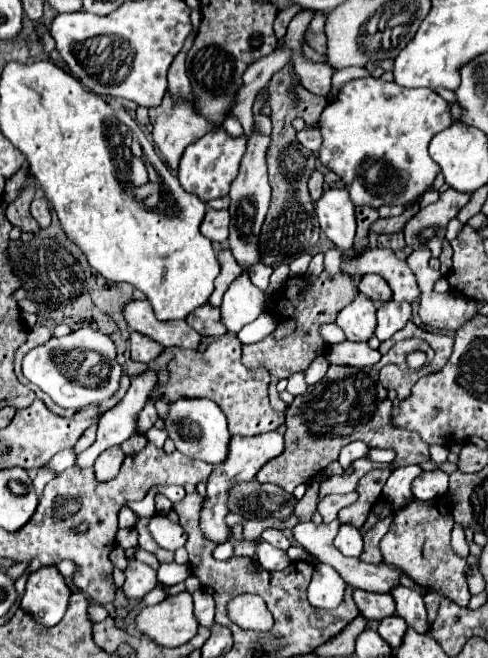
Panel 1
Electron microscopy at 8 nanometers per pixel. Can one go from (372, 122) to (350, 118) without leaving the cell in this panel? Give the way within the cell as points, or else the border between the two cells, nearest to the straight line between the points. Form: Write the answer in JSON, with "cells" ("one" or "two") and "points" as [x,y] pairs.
{"cells":"one","points":[[361,122]]}

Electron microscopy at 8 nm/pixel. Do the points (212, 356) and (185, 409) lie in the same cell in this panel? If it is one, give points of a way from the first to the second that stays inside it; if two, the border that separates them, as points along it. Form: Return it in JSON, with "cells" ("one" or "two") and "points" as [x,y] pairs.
{"cells":"two","points":[[169,405],[182,398],[207,398],[213,400],[226,415],[229,431],[233,435]]}

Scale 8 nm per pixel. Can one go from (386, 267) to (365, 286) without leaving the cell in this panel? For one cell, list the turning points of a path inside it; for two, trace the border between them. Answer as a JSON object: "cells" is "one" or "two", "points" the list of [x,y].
{"cells":"two","points":[[363,275],[378,274],[378,276],[384,278],[384,280],[388,282],[388,284],[390,285],[391,291],[393,292],[393,299]]}

